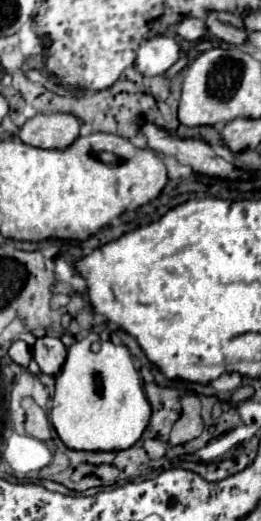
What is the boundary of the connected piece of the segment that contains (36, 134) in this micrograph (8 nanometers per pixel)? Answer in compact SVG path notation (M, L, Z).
M68 113L36 115L20 129L20 139L26 145L40 149L70 147L80 133L80 121Z

